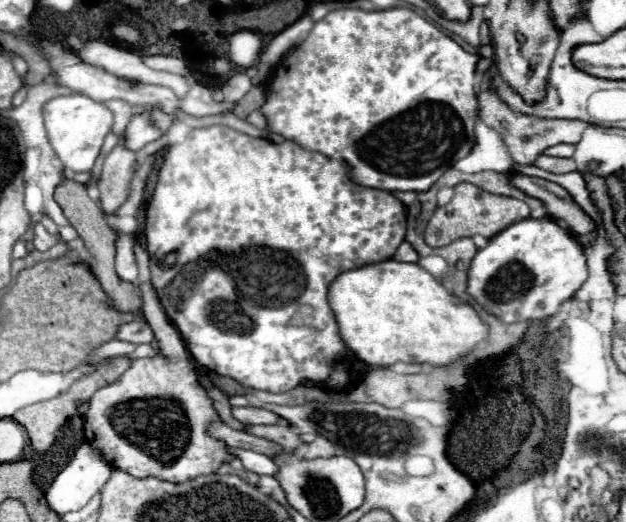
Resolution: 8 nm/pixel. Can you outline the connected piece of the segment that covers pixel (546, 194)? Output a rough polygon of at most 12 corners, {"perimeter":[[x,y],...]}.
{"perimeter":[[519,172],[513,186],[541,200],[575,234],[595,236],[593,220],[561,186]]}

